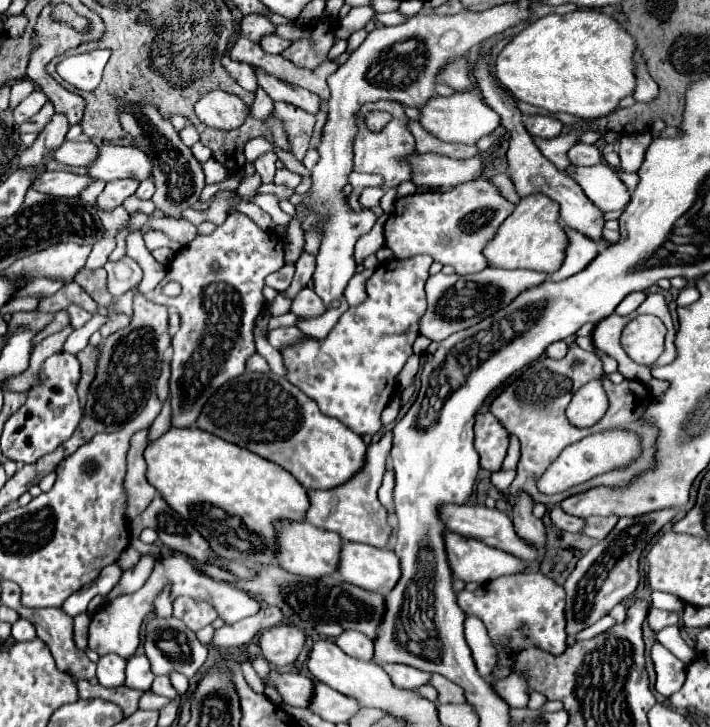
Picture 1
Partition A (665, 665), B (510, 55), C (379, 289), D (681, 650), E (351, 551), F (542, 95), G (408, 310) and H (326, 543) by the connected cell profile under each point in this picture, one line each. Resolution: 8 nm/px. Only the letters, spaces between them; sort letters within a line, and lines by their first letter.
A
B F
C G
D
E
H

